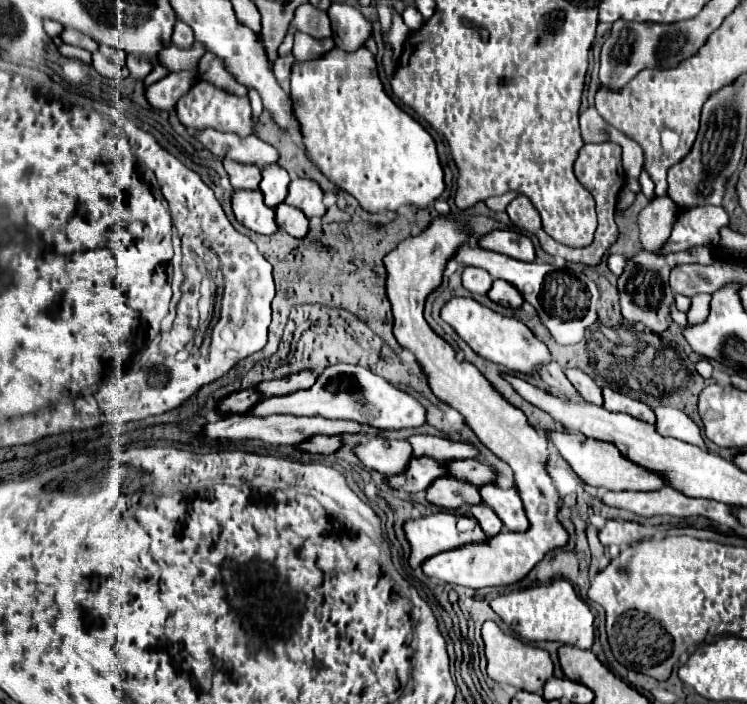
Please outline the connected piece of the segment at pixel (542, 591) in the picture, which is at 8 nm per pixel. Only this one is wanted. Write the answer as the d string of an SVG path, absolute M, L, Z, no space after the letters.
M554 579L548 585L536 585L500 595L492 601L492 609L514 633L526 641L558 641L564 645L590 649L594 639L594 617L590 607L576 595L572 583L566 579Z

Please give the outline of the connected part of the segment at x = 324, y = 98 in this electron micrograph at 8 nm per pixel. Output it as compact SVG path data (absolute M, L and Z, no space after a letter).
M334 47L318 59L296 61L290 73L290 97L310 161L318 165L320 173L332 177L342 191L350 193L364 211L396 211L402 205L428 207L444 191L444 173L434 139L386 95L374 55L366 47L352 53Z

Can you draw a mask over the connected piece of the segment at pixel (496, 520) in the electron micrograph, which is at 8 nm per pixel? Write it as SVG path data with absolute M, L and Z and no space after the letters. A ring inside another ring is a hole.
M474 505L474 507L472 507L472 515L478 519L482 531L484 531L488 537L498 535L498 533L502 531L502 527L504 527L502 521L500 521L500 517L498 517L488 505Z

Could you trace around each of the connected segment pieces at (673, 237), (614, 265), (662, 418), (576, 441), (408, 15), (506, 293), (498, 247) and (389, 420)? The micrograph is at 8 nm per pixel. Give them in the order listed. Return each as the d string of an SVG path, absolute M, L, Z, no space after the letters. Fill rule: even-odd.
M704 207L704 209L686 209L680 211L678 221L672 227L668 243L660 253L684 251L702 243L718 243L720 227L728 225L728 215L722 207Z
M610 255L610 257L608 257L608 265L610 265L610 271L612 271L616 277L620 277L620 275L624 273L626 261L628 261L628 257L626 257L626 255Z
M656 407L654 413L656 413L656 419L658 419L656 429L662 435L668 435L668 437L692 443L696 447L708 449L706 443L704 443L704 435L700 433L698 425L690 421L688 415L684 415L682 411L678 411L674 407Z
M548 429L546 437L558 449L558 453L568 461L574 473L592 487L604 487L608 491L654 491L664 487L662 477L656 477L656 473L648 473L646 469L632 465L632 461L628 461L626 457L620 457L618 449L612 443L598 441L582 433L556 431L556 429Z
M408 5L408 7L404 9L402 19L404 19L404 23L408 25L410 31L418 31L418 29L424 25L424 17L420 15L420 11L418 11L414 5Z
M496 279L494 283L492 283L492 287L490 287L490 291L488 291L488 297L494 301L494 303L498 303L498 305L502 305L502 307L520 307L522 305L522 297L520 297L520 293L518 293L518 289L516 287L512 287L512 285L508 285L506 281L500 281L500 279Z
M494 229L494 231L486 233L484 237L480 237L478 245L488 251L508 255L518 261L534 261L534 245L532 245L530 237L526 237L518 231Z
M346 363L328 367L316 379L316 383L306 391L296 391L284 397L262 399L258 405L254 405L252 413L260 413L260 417L266 417L268 413L320 415L328 419L350 419L378 429L410 429L426 423L426 411L412 395L402 393L400 389L396 389L394 385L390 385L388 381L370 373L364 367ZM398 425L408 425L408 427L398 427Z

